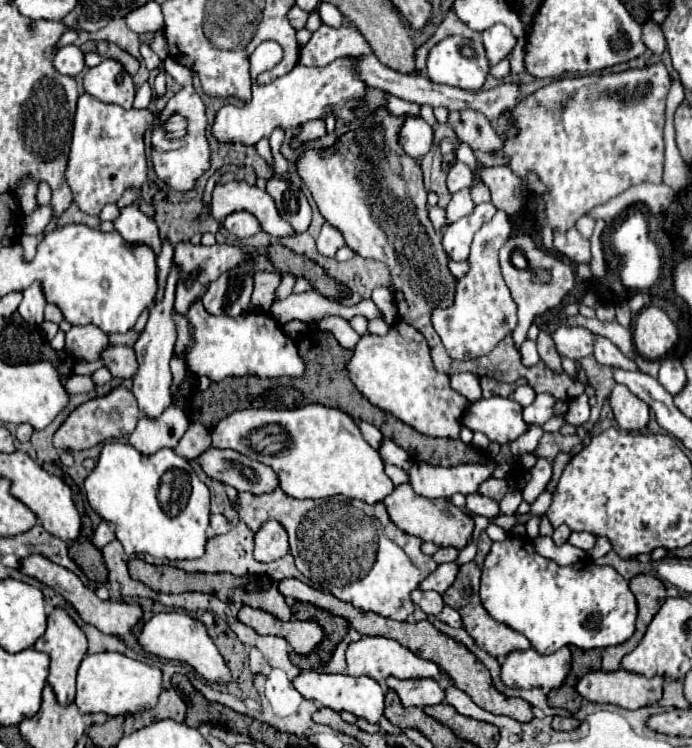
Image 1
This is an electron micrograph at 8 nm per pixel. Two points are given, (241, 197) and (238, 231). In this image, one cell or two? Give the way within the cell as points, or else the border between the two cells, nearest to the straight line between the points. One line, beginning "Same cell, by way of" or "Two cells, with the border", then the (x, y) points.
Two cells, with the border (221, 223), (231, 213), (248, 211), (257, 218), (262, 230)

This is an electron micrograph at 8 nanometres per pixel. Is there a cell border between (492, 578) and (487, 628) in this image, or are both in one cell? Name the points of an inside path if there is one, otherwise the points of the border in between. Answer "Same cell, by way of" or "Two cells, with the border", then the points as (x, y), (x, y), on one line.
Two cells, with the border (482, 568), (480, 600), (483, 607), (485, 607), (487, 613), (495, 621), (508, 625), (511, 629), (525, 635), (531, 642), (532, 648)

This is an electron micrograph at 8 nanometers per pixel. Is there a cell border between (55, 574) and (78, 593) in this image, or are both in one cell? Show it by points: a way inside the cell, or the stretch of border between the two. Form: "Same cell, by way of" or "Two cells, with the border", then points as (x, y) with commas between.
Same cell, by way of (67, 585)

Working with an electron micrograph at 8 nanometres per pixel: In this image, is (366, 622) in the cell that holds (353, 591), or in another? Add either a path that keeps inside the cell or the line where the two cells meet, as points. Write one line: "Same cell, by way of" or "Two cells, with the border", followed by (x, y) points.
Two cells, with the border (335, 596), (337, 597), (337, 599), (341, 599), (341, 601), (351, 603), (353, 607), (361, 609), (361, 611), (376, 613), (381, 617), (385, 617)

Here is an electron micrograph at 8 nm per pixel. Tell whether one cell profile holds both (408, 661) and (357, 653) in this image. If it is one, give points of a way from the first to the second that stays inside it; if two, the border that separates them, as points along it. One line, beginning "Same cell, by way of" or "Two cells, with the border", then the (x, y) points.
Same cell, by way of (383, 652)

